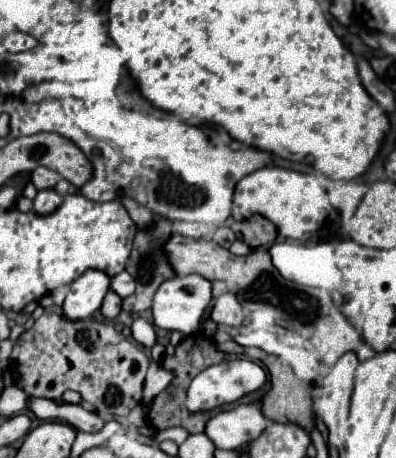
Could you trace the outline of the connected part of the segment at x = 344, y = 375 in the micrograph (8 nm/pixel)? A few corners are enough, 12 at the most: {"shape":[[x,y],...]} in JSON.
{"shape":[[356,354],[322,380],[320,418],[348,418]]}

